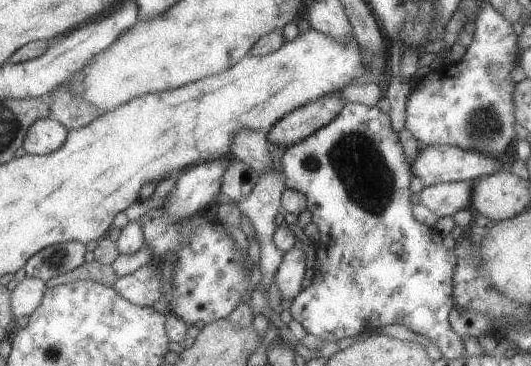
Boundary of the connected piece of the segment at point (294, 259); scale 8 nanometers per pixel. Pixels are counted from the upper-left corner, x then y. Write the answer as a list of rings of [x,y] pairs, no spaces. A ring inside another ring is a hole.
[[[292,246],[280,260],[274,277],[281,301],[291,301],[302,289],[304,269],[306,269],[304,266],[304,251]]]

